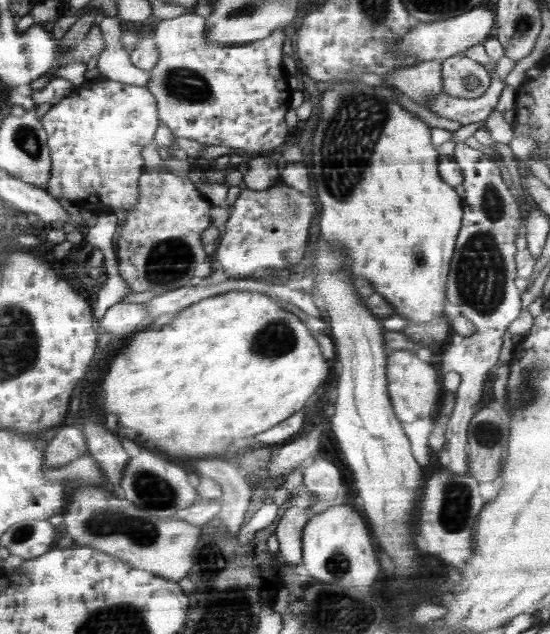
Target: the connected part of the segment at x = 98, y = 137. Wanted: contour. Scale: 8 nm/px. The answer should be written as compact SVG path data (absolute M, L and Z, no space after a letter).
M109 79L94 83L86 81L76 91L54 105L44 116L44 127L50 136L54 171L48 190L54 197L78 202L91 212L115 213L124 208L128 212L141 200L142 176L149 170L143 154L147 145L155 143L160 123L157 97L151 89L138 84L127 84Z

